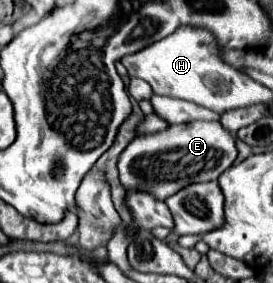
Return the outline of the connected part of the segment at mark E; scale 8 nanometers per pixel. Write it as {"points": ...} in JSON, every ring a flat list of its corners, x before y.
{"points":[[188,122,176,124,168,130,136,136,120,154,118,170,120,184,126,192,148,192,156,200,166,200,184,186,196,182,212,182,226,168,234,164,238,156,234,136,222,128,220,122]]}

